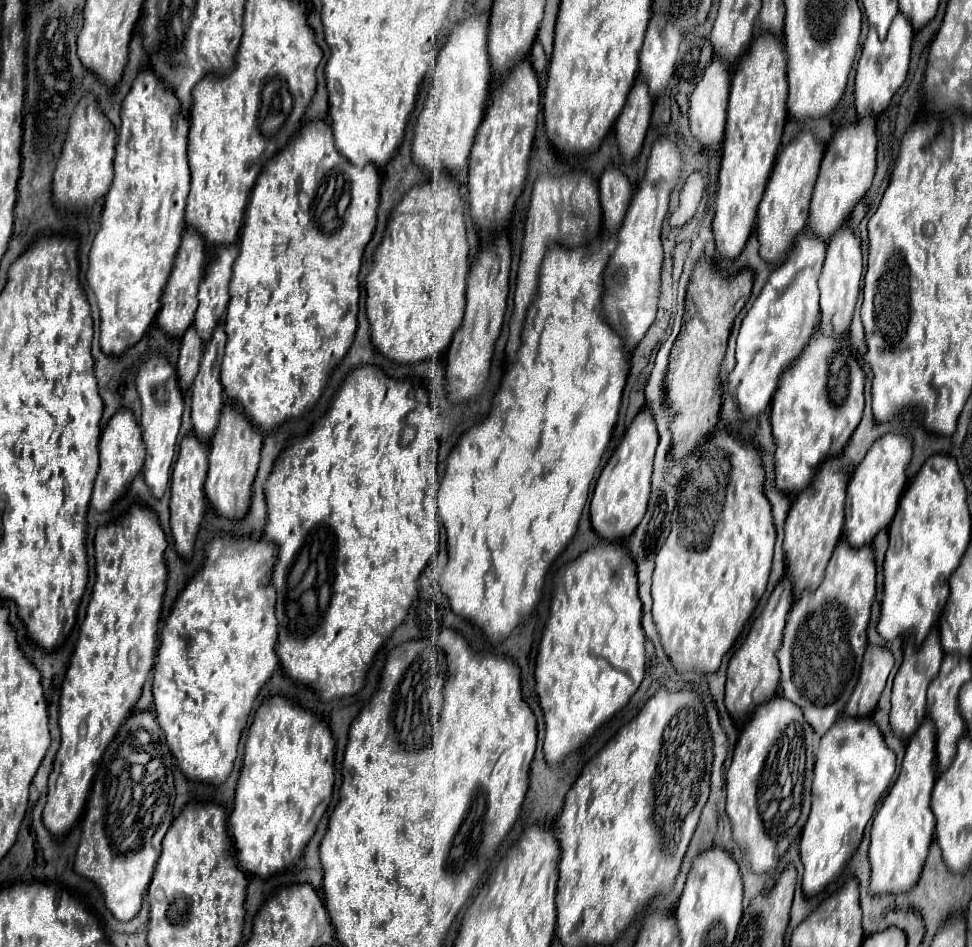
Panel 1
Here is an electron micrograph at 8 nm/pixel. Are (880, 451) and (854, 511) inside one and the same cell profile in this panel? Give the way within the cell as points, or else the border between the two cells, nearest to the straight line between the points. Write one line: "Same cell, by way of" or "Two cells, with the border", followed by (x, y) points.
Same cell, by way of (869, 482)

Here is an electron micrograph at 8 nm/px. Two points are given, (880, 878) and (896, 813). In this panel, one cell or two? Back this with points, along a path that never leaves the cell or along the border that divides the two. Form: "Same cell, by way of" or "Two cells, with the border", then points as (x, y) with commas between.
Same cell, by way of (890, 846)

